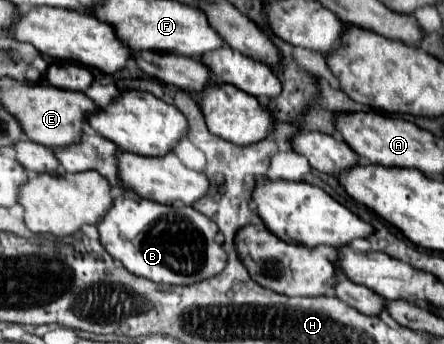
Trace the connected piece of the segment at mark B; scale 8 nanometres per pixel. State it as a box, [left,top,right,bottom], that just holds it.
[98,195,228,285]

